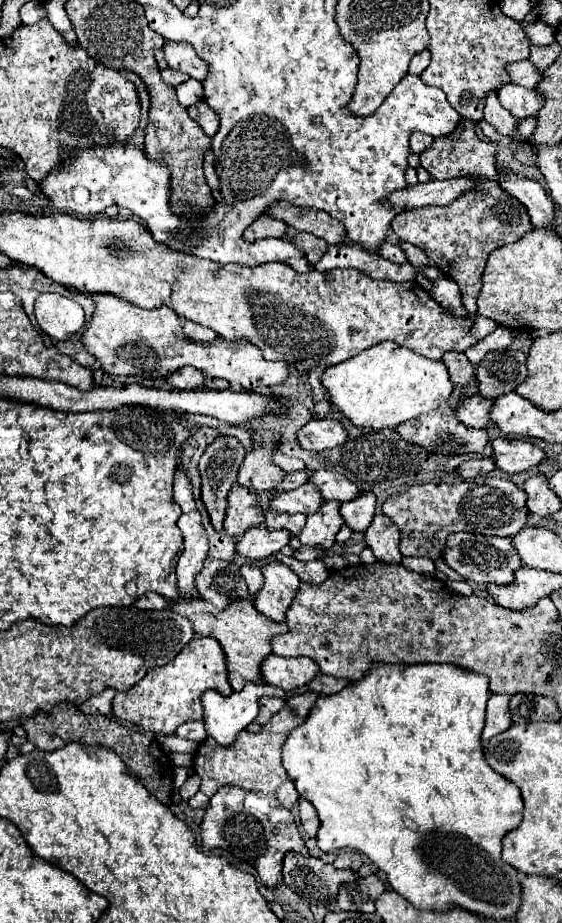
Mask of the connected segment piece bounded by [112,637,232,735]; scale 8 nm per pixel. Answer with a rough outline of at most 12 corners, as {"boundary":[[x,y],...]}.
{"boundary":[[194,637],[112,713],[174,735],[206,689],[232,693],[220,643]]}

